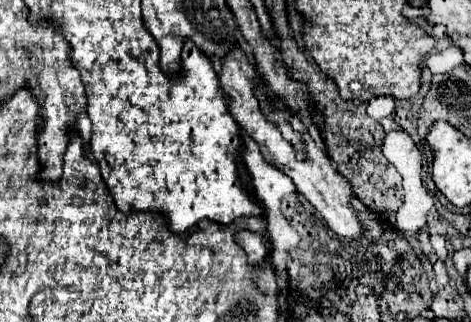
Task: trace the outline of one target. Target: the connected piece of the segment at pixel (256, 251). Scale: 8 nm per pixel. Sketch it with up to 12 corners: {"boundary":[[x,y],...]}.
{"boundary":[[240,231],[236,241],[252,265],[266,259],[266,239],[260,233]]}

